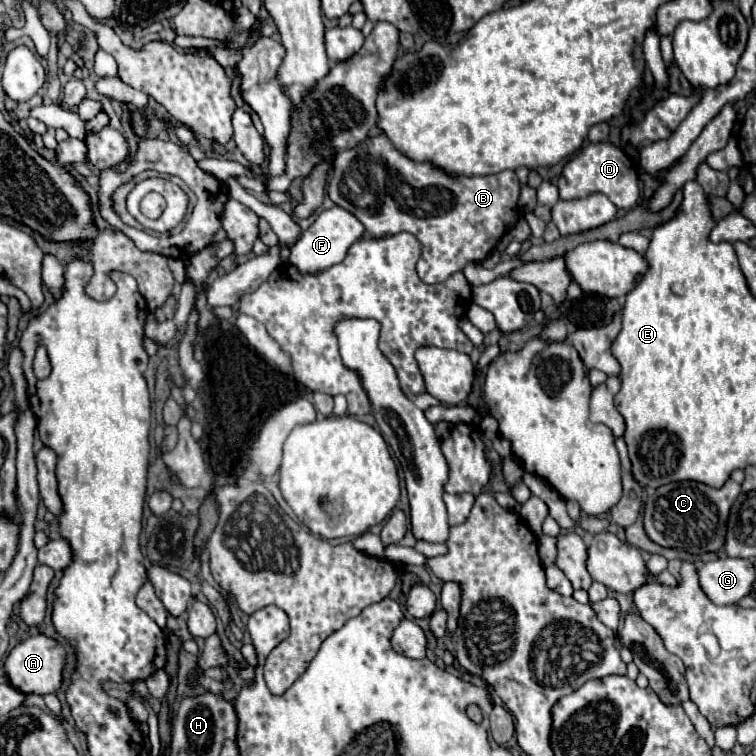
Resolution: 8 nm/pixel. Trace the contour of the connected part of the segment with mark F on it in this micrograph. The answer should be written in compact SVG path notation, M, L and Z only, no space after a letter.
M340 207L320 211L316 221L300 235L296 245L290 249L288 263L294 265L298 269L298 273L302 273L302 275L322 273L324 269L330 269L332 265L340 263L346 257L346 251L350 249L350 245L356 239L360 239L362 233L364 233L364 225L360 225L360 221L356 221L356 217L352 217L352 213L348 213Z

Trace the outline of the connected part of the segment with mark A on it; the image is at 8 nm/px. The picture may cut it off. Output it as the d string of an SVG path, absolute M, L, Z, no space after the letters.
M38 633L34 637L18 643L10 651L10 655L6 659L6 673L10 677L10 683L16 689L20 689L22 693L46 695L46 693L56 693L60 689L64 665L66 665L66 647L52 637Z

